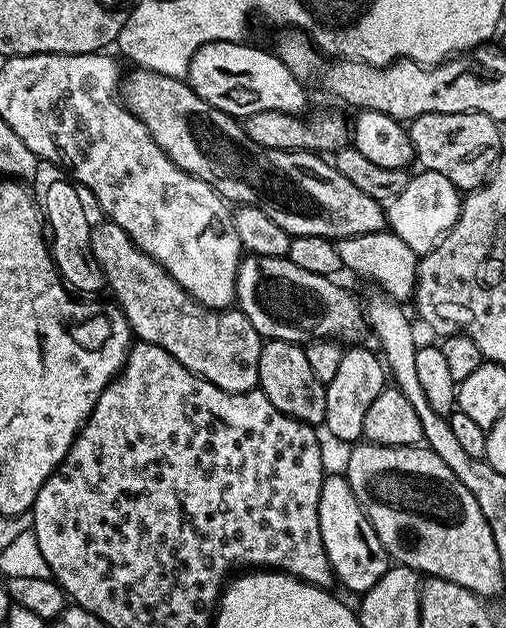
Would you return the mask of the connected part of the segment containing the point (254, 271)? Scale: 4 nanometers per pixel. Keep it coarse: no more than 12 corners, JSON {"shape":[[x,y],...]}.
{"shape":[[243,256],[236,305],[263,339],[358,343],[337,280]]}

